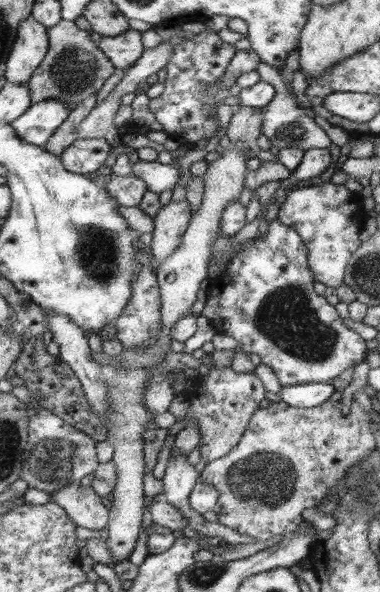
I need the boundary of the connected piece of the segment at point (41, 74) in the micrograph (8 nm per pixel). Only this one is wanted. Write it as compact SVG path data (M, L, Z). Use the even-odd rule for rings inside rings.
M59 21L48 28L48 33L49 52L28 80L32 104L44 100L60 100L66 102L70 110L74 110L78 104L105 88L116 68L98 48L97 42L91 40L90 33L78 27L75 21Z

